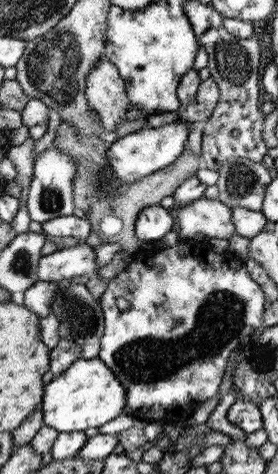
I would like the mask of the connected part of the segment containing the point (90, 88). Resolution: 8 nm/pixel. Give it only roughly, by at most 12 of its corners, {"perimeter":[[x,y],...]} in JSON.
{"perimeter":[[105,56],[87,75],[86,97],[109,131],[132,108]]}

